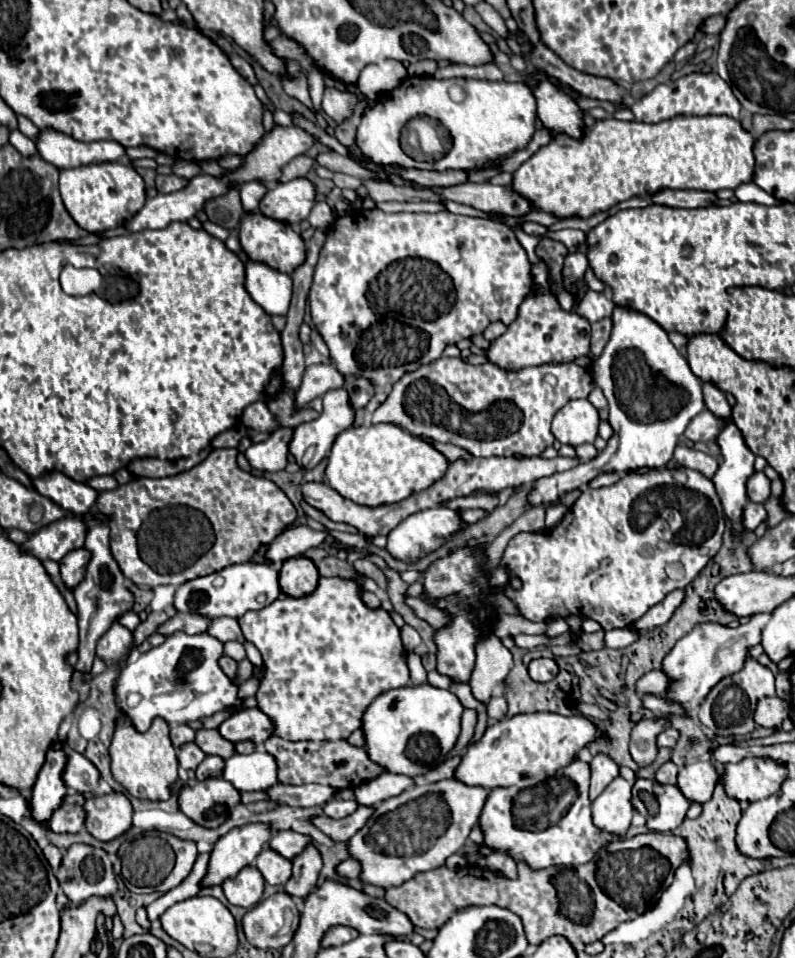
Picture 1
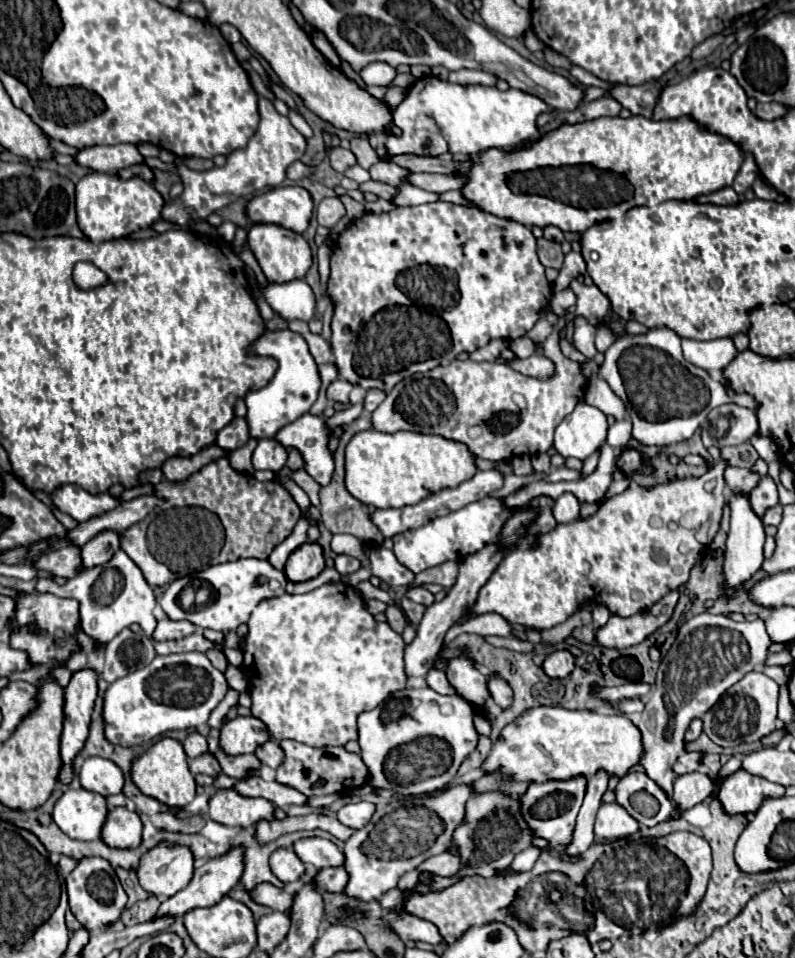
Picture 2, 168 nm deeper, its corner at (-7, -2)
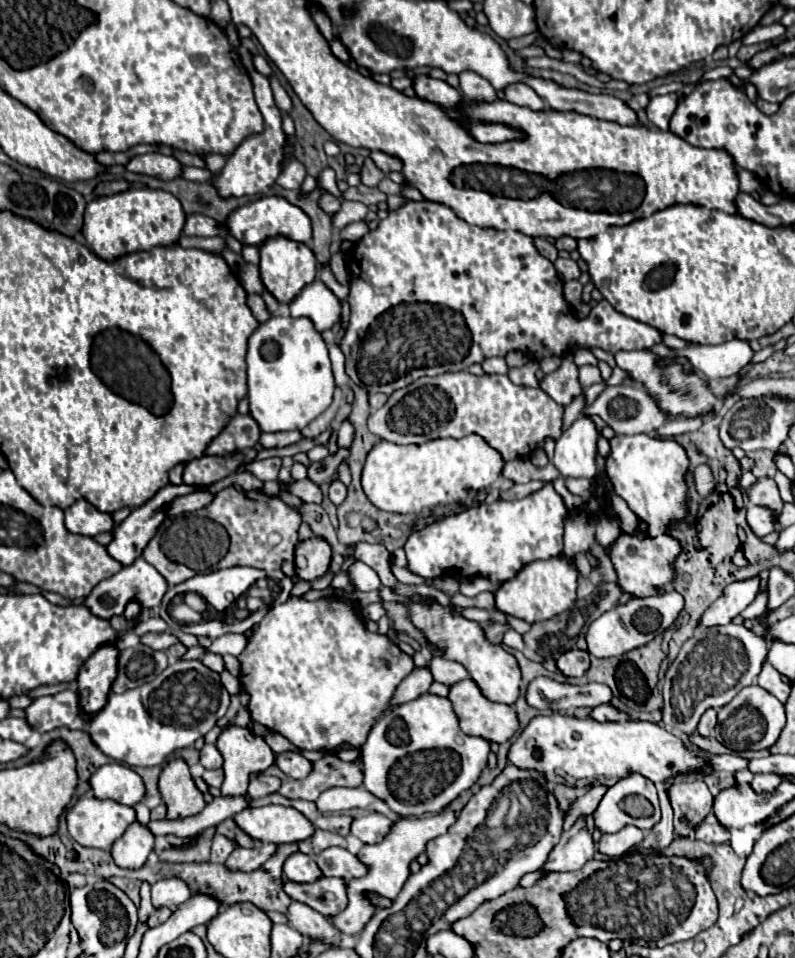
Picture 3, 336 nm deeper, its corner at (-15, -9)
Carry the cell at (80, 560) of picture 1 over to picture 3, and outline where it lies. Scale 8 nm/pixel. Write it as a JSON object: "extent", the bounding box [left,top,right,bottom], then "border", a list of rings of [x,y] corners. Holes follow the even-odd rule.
{"extent":[106,484,194,566],"border":[[[168,484],[160,492],[156,492],[156,496],[148,500],[148,504],[136,508],[124,522],[120,522],[112,530],[112,542],[106,546],[108,554],[122,566],[132,564],[142,554],[150,538],[156,534],[156,528],[162,524],[164,508],[168,506],[168,502],[192,490],[194,488],[186,484]]]}

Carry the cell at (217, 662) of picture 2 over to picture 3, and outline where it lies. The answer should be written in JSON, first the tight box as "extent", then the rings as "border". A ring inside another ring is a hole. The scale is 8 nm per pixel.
{"extent":[202,652,224,672],"border":[[[206,652],[204,654],[204,658],[202,658],[202,662],[210,668],[210,670],[214,670],[214,672],[224,672],[224,660],[222,660],[222,656],[220,654],[212,654],[212,652]]]}

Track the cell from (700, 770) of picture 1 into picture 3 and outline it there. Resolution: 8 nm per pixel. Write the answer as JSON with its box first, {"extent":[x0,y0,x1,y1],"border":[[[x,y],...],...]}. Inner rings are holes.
{"extent":[668,778,712,836],"border":[[[678,778],[670,788],[668,796],[674,808],[674,828],[680,836],[686,836],[712,812],[712,794],[704,780],[688,782]]]}

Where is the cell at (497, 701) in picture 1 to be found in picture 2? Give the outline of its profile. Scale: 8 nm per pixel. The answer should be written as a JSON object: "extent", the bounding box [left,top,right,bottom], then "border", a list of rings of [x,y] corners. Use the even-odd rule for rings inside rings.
{"extent":[488,675,512,709],"border":[[[490,675],[490,679],[488,679],[488,689],[490,689],[492,699],[494,699],[502,709],[510,707],[510,703],[512,703],[512,689],[510,689],[510,685],[508,685],[502,677]]]}

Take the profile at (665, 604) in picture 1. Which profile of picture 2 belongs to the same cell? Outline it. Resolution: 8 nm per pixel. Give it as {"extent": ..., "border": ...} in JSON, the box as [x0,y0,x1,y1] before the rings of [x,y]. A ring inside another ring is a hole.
{"extent":[596,591,678,649],"border":[[[678,591],[664,595],[652,609],[642,609],[632,617],[616,617],[610,615],[604,627],[596,629],[596,643],[606,649],[626,649],[638,645],[648,635],[652,635],[658,627],[662,627],[670,617],[678,603]]]}

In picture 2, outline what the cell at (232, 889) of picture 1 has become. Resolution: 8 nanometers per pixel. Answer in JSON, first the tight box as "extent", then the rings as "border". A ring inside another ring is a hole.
{"extent":[252,883,294,913],"border":[[[262,883],[258,885],[252,893],[252,899],[260,905],[266,905],[274,911],[282,911],[282,913],[290,913],[292,911],[292,901],[294,901],[294,895],[288,895],[286,891],[270,885],[270,883]]]}

